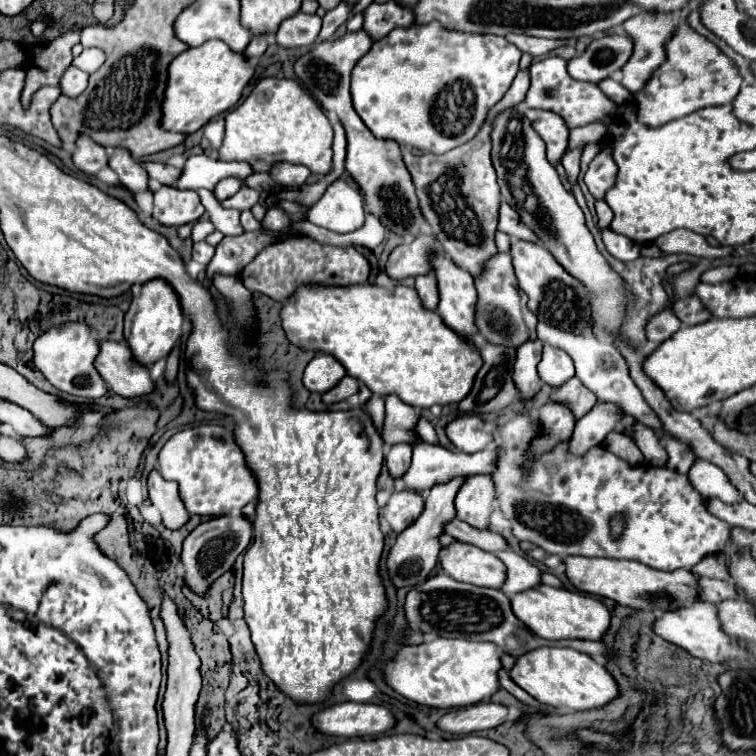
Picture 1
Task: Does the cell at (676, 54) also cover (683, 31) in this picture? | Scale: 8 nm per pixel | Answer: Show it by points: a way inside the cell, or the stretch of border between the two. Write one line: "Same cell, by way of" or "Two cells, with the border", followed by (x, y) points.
Same cell, by way of (676, 43)

